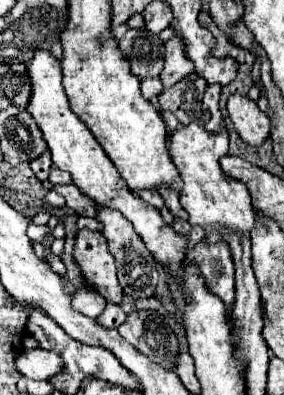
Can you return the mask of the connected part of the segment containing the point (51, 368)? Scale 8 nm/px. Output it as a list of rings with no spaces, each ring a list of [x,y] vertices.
[[[25,349],[17,357],[17,371],[29,379],[51,379],[63,369],[63,359],[53,351]]]

